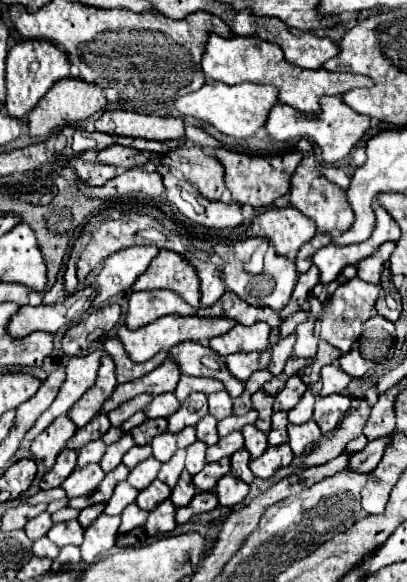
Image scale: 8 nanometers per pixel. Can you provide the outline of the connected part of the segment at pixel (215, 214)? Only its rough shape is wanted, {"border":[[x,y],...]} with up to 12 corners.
{"border":[[208,202],[202,214],[190,204],[184,214],[206,228],[236,228],[242,224],[238,204]]}

